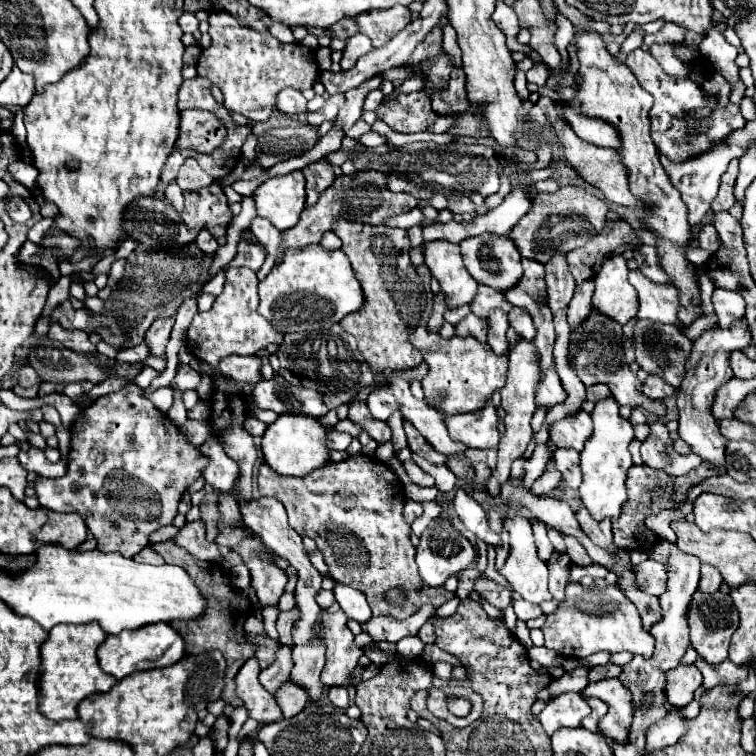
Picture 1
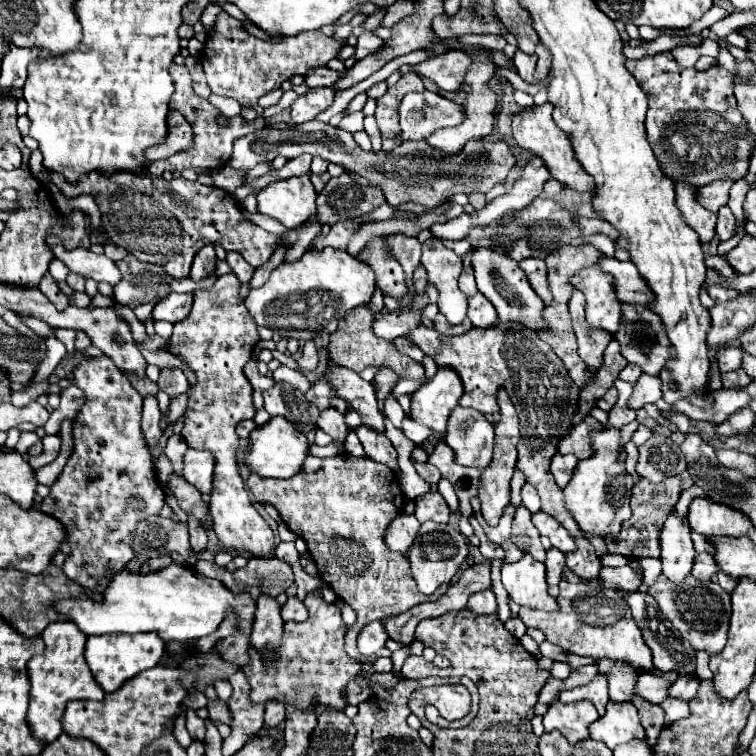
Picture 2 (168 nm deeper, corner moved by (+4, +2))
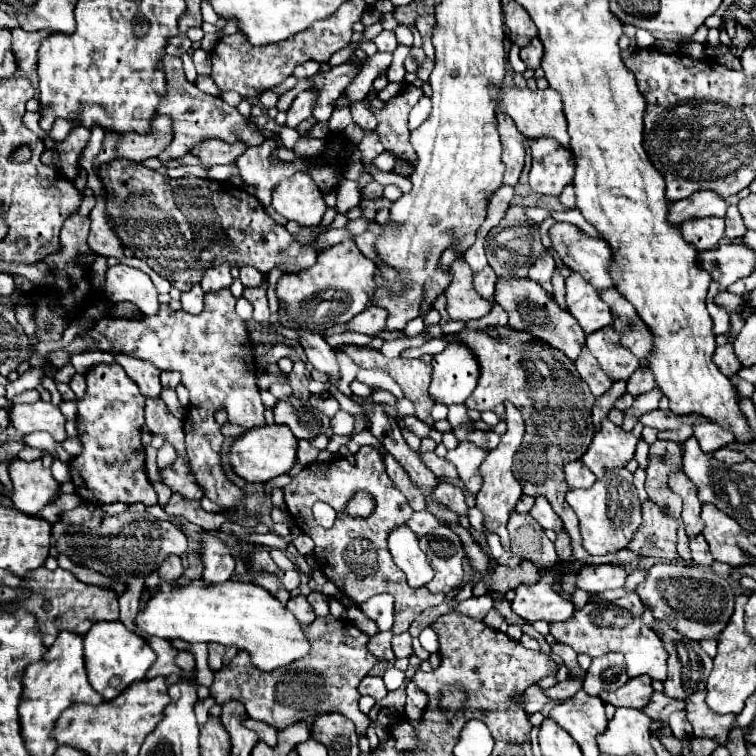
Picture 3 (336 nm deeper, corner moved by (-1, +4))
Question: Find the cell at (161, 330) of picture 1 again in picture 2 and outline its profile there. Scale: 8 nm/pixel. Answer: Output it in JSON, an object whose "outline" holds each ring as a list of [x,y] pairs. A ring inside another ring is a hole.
{"outline":[[[169,294],[153,308],[153,320],[179,322],[189,314],[193,304],[193,294]]]}

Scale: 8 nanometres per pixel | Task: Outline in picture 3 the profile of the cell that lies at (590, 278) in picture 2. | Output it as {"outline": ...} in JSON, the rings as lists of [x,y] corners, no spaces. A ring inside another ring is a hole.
{"outline":[[[572,272],[570,278],[566,278],[566,308],[586,334],[612,324],[610,308],[578,272]]]}

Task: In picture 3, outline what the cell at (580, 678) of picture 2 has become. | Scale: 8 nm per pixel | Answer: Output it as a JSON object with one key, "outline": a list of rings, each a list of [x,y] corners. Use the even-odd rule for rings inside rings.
{"outline":[[[562,680],[562,682],[558,682],[556,686],[548,688],[548,690],[546,690],[546,696],[552,698],[552,700],[564,702],[564,700],[572,698],[572,694],[578,692],[580,688],[582,688],[582,680]]]}

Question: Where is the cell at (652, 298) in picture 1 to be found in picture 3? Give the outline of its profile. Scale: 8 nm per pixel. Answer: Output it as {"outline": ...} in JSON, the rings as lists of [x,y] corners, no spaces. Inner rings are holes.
{"outline":[[[556,222],[550,228],[552,250],[562,262],[580,272],[594,288],[612,288],[610,278],[610,246],[600,238],[586,236],[578,226],[568,222]]]}

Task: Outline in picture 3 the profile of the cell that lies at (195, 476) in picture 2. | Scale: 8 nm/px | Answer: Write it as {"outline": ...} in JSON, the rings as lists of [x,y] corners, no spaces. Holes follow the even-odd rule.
{"outline":[[[176,458],[168,468],[160,470],[162,482],[176,494],[180,494],[186,500],[200,500],[202,488],[194,482],[194,474],[188,464],[182,462],[182,458]]]}

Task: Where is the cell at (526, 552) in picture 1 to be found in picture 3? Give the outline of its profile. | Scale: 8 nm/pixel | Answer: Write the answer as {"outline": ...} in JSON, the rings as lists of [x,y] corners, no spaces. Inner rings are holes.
{"outline":[[[546,572],[538,584],[518,586],[512,600],[512,610],[528,622],[544,620],[552,624],[568,620],[574,614],[574,604],[552,590],[554,576],[554,572]]]}

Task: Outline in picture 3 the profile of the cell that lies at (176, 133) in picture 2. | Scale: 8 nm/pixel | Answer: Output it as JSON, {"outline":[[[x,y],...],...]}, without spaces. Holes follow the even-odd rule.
{"outline":[[[154,116],[148,134],[122,134],[116,142],[116,156],[128,158],[132,162],[142,162],[146,158],[158,156],[170,144],[172,130],[170,118]]]}

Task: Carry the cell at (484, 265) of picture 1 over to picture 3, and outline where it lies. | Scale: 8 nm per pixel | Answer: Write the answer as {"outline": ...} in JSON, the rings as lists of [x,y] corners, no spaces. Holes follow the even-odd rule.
{"outline":[[[500,278],[496,286],[496,302],[508,312],[510,326],[514,330],[528,332],[534,338],[554,346],[556,350],[564,352],[572,362],[578,360],[580,350],[586,344],[586,332],[578,326],[578,322],[574,322],[574,318],[570,318],[568,312],[564,312],[554,300],[550,300],[550,294],[546,294],[542,286],[538,286],[538,282],[530,278],[522,278],[522,280]]]}

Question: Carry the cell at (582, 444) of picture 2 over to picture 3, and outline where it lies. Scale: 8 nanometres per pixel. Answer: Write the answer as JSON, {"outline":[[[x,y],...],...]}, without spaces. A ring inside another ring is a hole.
{"outline":[[[608,418],[602,420],[600,432],[596,432],[590,450],[582,456],[582,462],[602,478],[610,468],[624,468],[636,452],[636,444],[642,438],[642,424],[638,422],[634,430],[624,432],[620,426],[612,424]]]}

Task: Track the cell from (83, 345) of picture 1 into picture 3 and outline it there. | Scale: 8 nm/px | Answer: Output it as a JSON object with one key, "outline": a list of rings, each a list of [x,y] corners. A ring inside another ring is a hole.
{"outline":[[[148,398],[146,400],[146,426],[152,434],[160,434],[176,448],[176,454],[186,460],[184,448],[184,424],[174,418],[162,399]]]}

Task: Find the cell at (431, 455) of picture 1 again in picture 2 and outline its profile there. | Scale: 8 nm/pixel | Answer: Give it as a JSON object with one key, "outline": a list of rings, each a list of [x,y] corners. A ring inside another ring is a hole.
{"outline":[[[439,368],[431,382],[421,386],[411,396],[411,412],[409,420],[429,426],[439,434],[439,440],[447,434],[449,412],[457,406],[457,400],[463,396],[461,380],[451,368]]]}

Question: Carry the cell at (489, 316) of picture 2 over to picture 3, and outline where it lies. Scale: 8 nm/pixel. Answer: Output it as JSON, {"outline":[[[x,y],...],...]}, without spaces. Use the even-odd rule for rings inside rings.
{"outline":[[[486,266],[482,272],[474,274],[474,288],[488,302],[494,302],[494,284],[496,284],[496,274],[490,266]]]}

